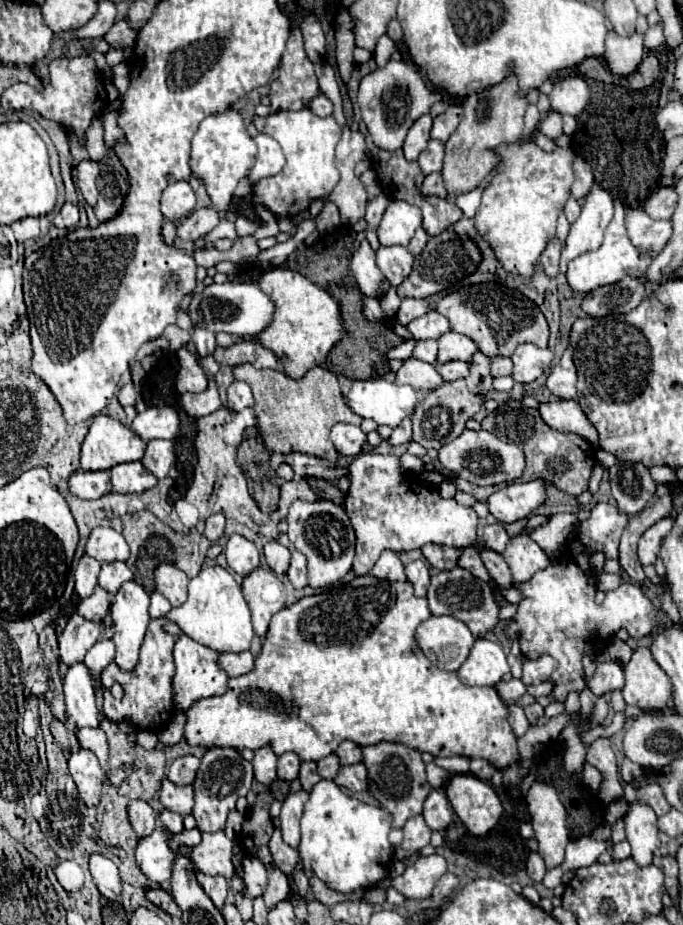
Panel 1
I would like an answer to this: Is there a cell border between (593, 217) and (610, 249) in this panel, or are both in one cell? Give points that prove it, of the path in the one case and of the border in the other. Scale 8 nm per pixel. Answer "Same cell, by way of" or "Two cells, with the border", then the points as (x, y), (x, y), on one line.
Two cells, with the border (564, 276), (568, 263), (572, 259), (575, 259), (582, 253), (598, 250), (600, 245), (602, 245), (605, 230), (613, 219), (615, 212), (613, 196)

